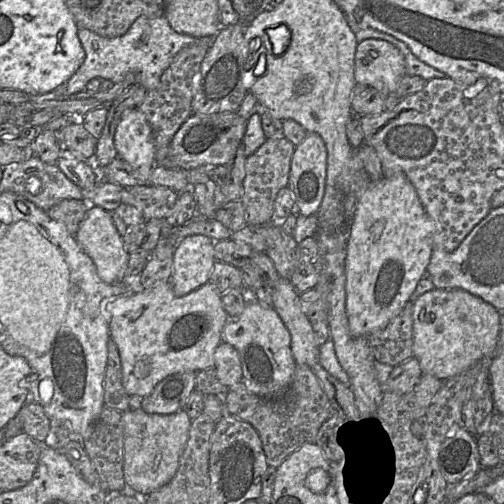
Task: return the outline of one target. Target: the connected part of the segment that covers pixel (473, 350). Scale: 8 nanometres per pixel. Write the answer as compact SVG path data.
M433 289L419 296L413 303L413 356L419 361L423 374L430 374L440 380L446 380L463 373L481 361L490 361L497 351L500 313L491 304L462 289Z

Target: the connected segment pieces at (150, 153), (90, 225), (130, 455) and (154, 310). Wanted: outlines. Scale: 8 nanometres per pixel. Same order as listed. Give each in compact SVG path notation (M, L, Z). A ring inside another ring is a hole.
M138 108L123 113L116 127L114 145L118 157L134 168L152 168L156 163L152 131Z
M96 206L87 210L75 239L91 258L104 283L112 285L125 279L129 254L123 248L110 212Z
M142 408L121 413L124 429L123 473L127 488L144 499L175 476L189 438L192 420L184 409L173 414L148 414Z
M163 281L141 292L119 296L105 303L103 316L109 327L110 339L115 343L119 352L122 384L128 395L138 395L144 398L160 381L171 374L185 371L199 372L214 368L214 353L222 342L223 328L230 319L223 308L221 297L210 281L181 297L174 294L170 281ZM141 360L148 362L149 372L144 377L137 377L135 366Z

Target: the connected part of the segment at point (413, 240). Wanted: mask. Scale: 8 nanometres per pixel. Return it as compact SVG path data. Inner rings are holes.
M403 173L371 181L357 203L347 241L346 314L353 336L368 337L405 306L430 262L432 238L433 223Z

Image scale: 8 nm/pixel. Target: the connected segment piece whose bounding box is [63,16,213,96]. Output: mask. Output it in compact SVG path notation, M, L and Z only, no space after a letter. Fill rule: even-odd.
M165 16L153 19L138 17L124 35L115 38L102 37L81 27L78 27L77 34L85 51L85 59L63 86L63 94L68 96L84 91L87 83L93 78L120 83L130 72L137 75L138 83L147 91L156 89L163 72L181 49L191 44L207 44L210 48L213 39L178 33L171 28Z

